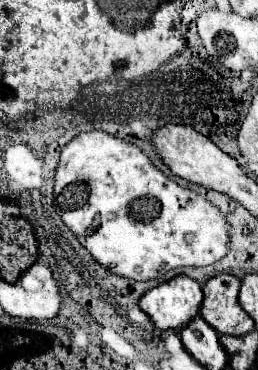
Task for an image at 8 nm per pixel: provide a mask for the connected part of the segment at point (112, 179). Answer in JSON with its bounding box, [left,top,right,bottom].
[56,131,228,281]

